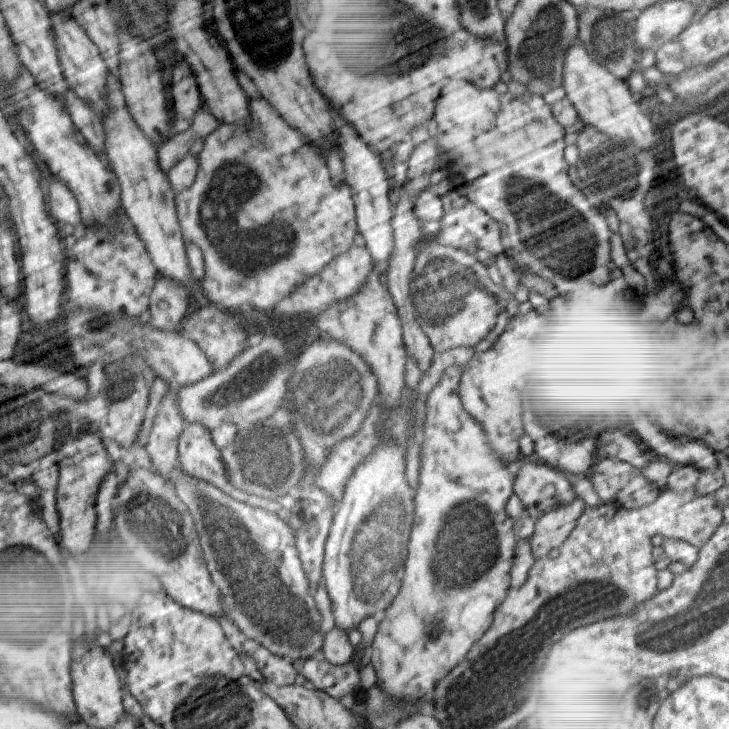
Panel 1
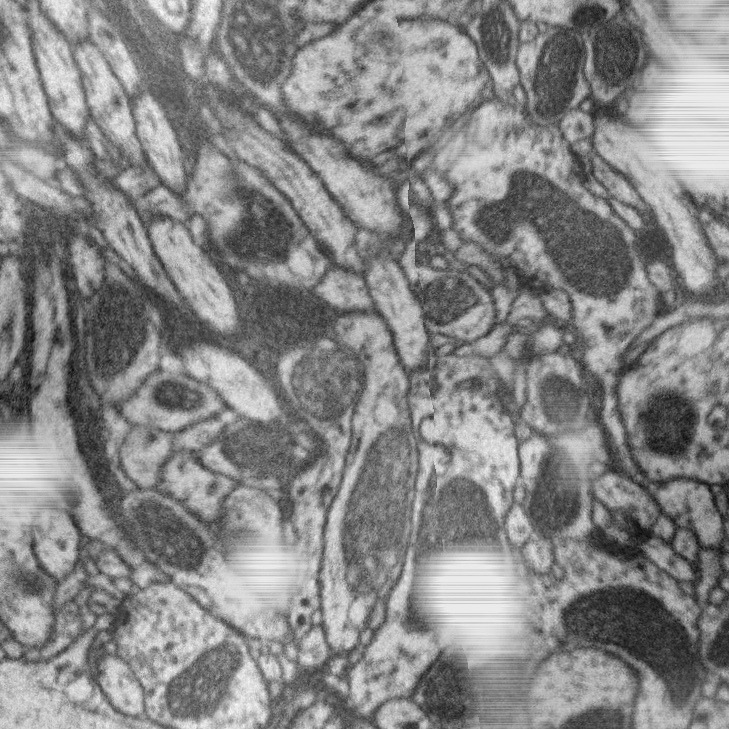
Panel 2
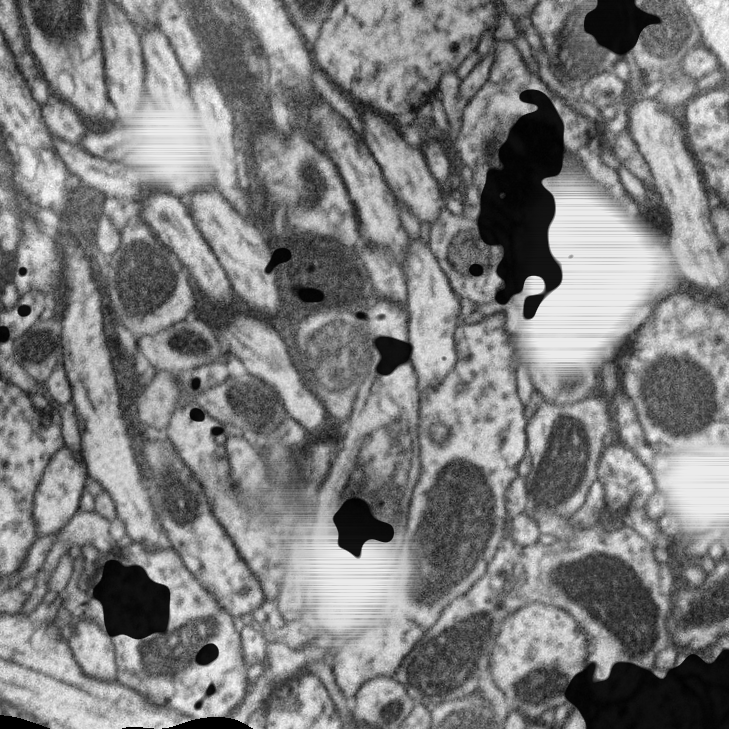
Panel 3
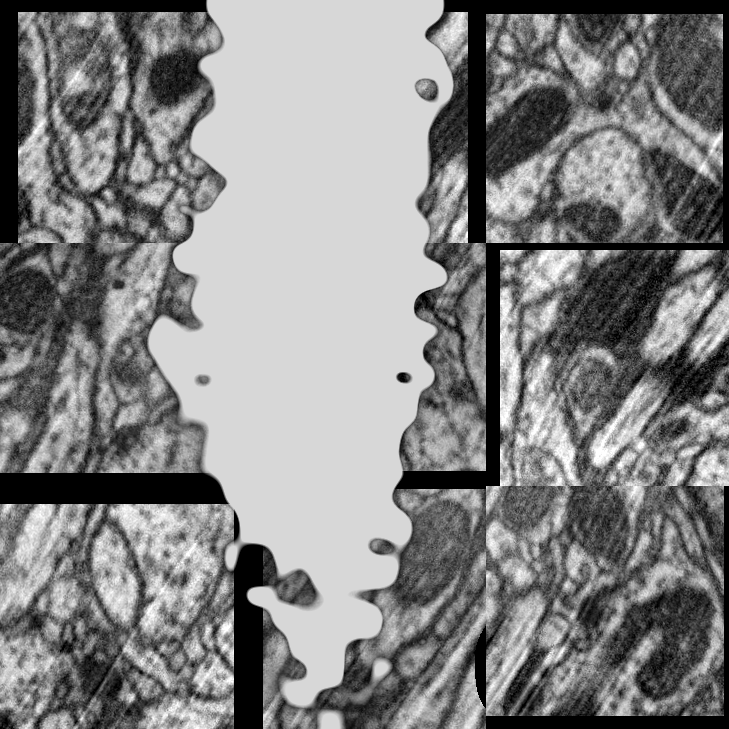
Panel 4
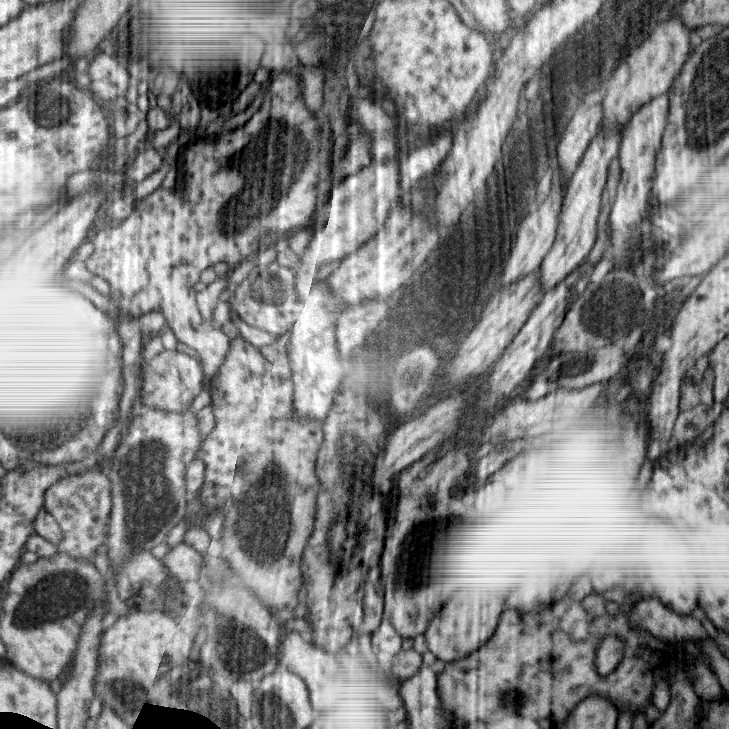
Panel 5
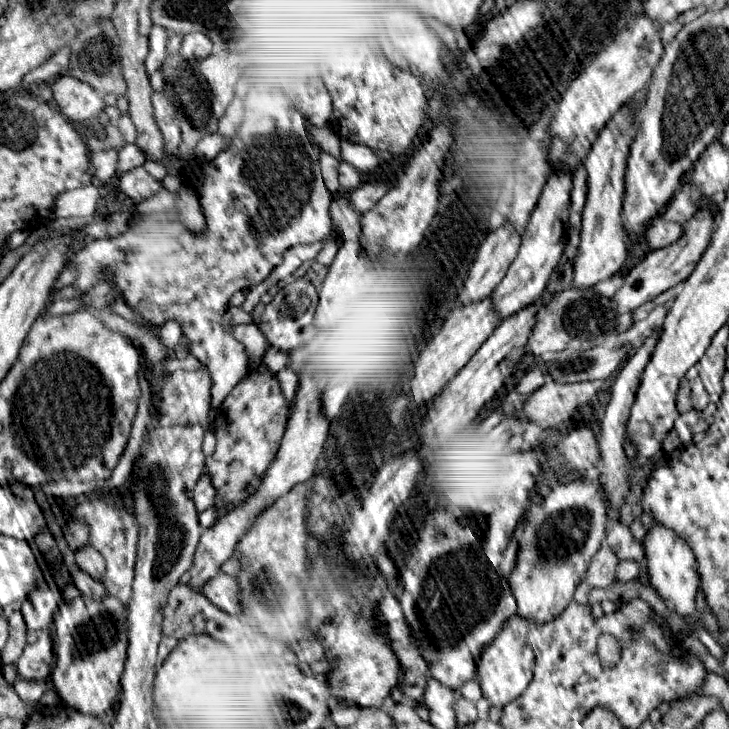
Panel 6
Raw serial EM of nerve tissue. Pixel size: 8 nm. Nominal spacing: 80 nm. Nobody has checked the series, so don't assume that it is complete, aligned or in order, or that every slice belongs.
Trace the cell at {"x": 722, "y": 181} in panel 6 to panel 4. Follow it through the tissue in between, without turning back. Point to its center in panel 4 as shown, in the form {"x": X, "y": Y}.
{"x": 409, "y": 664}

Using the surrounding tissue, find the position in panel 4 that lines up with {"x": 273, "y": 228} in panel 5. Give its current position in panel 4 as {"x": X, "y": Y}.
{"x": 703, "y": 679}

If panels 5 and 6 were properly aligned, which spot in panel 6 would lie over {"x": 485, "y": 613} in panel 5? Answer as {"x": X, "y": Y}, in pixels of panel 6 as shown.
{"x": 525, "y": 650}

